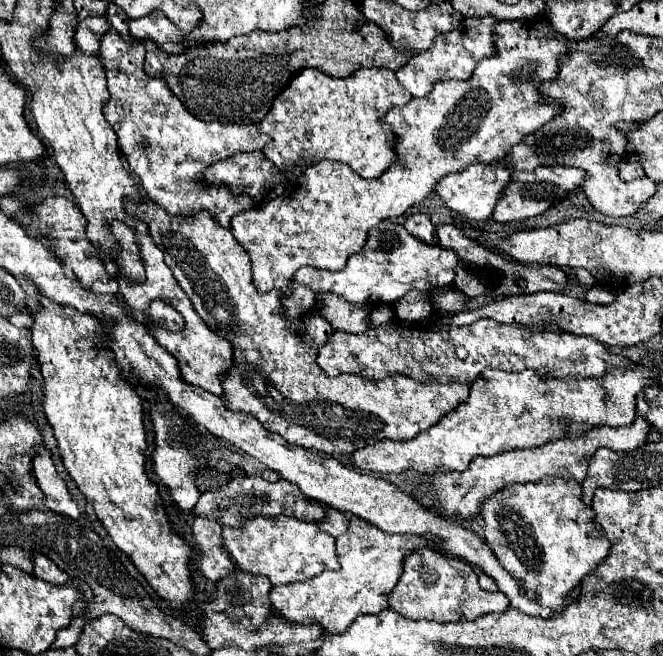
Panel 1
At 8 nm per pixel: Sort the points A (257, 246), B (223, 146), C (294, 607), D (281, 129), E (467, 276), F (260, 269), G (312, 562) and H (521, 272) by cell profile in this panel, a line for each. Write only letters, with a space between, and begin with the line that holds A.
A F
B
C
D
E H
G

